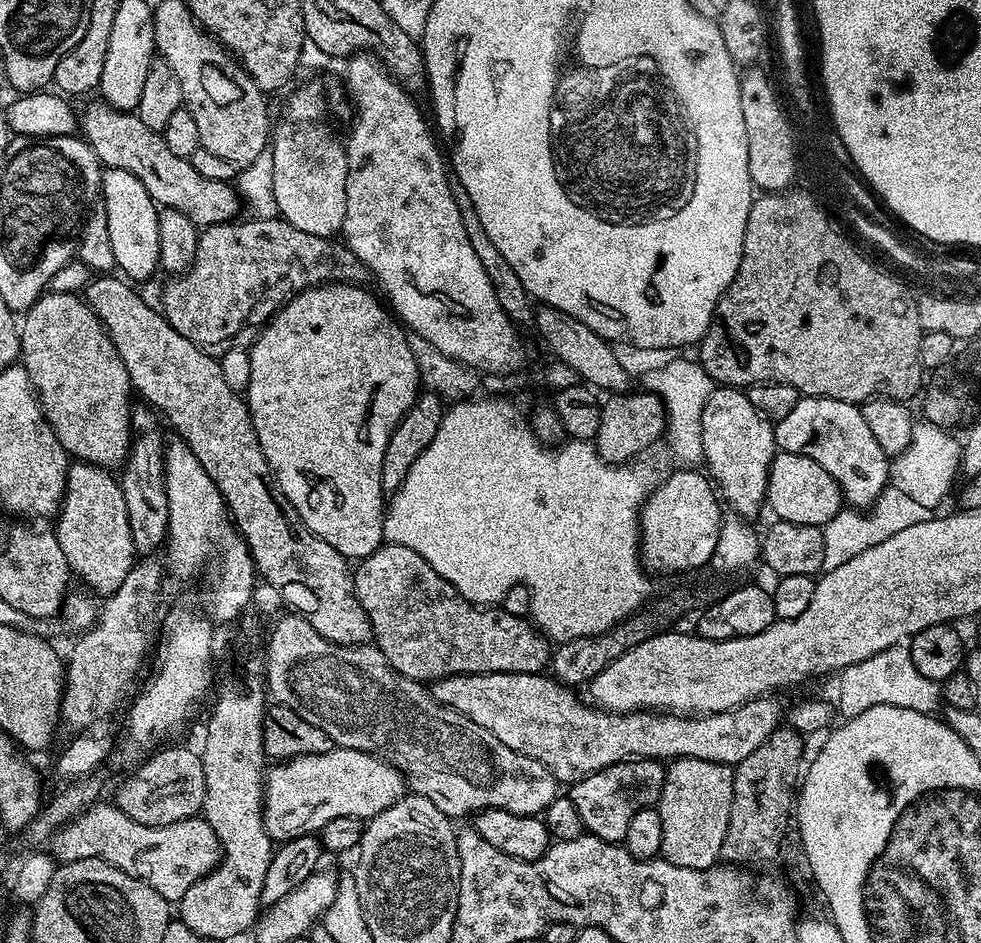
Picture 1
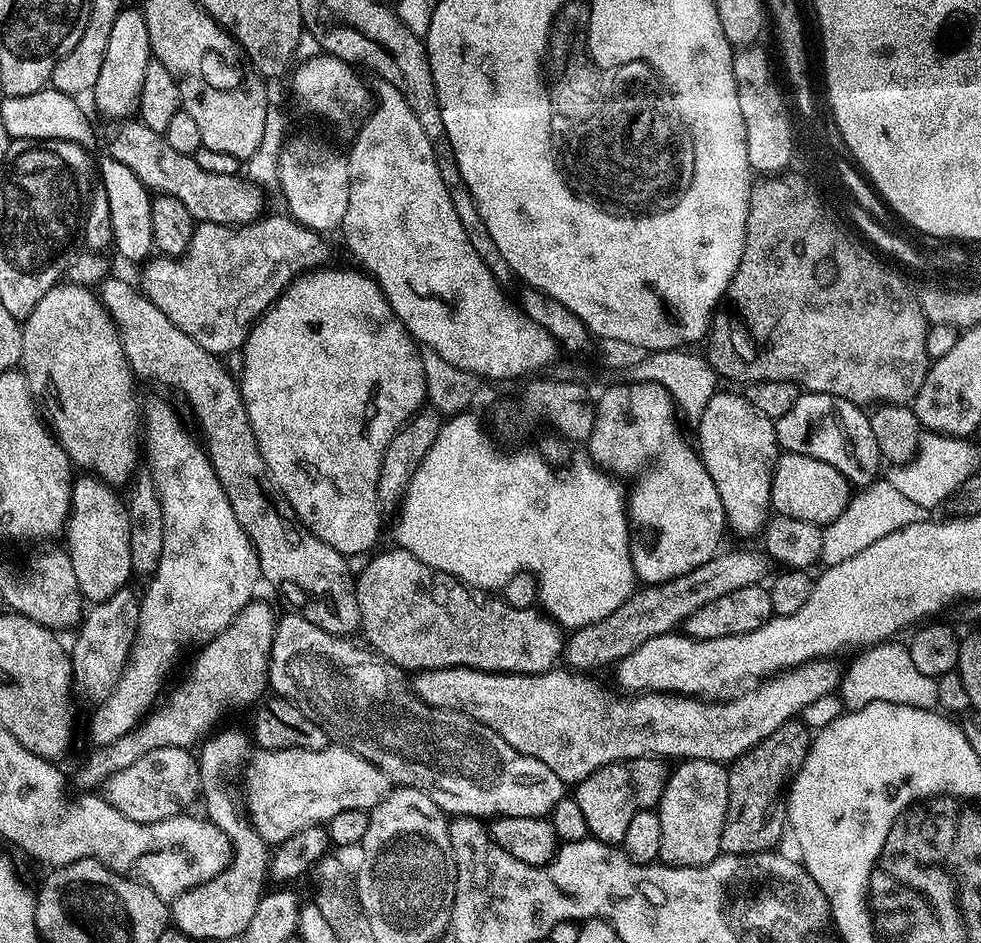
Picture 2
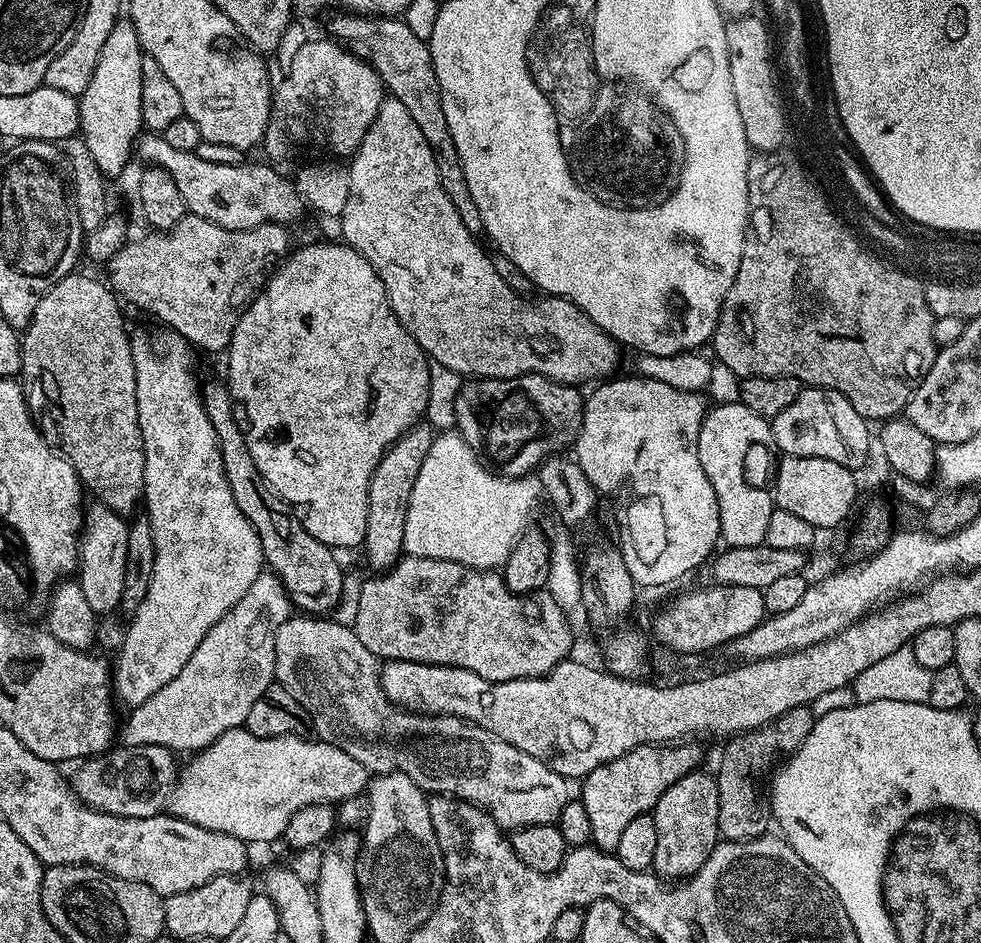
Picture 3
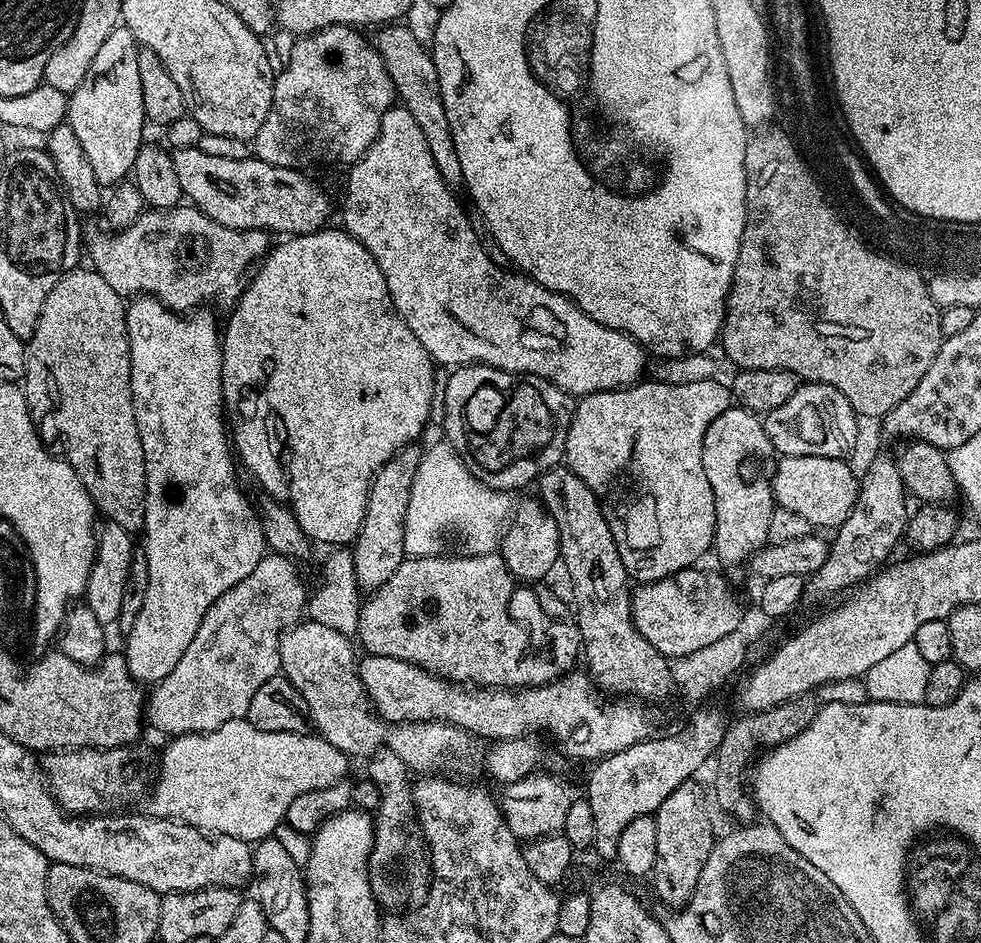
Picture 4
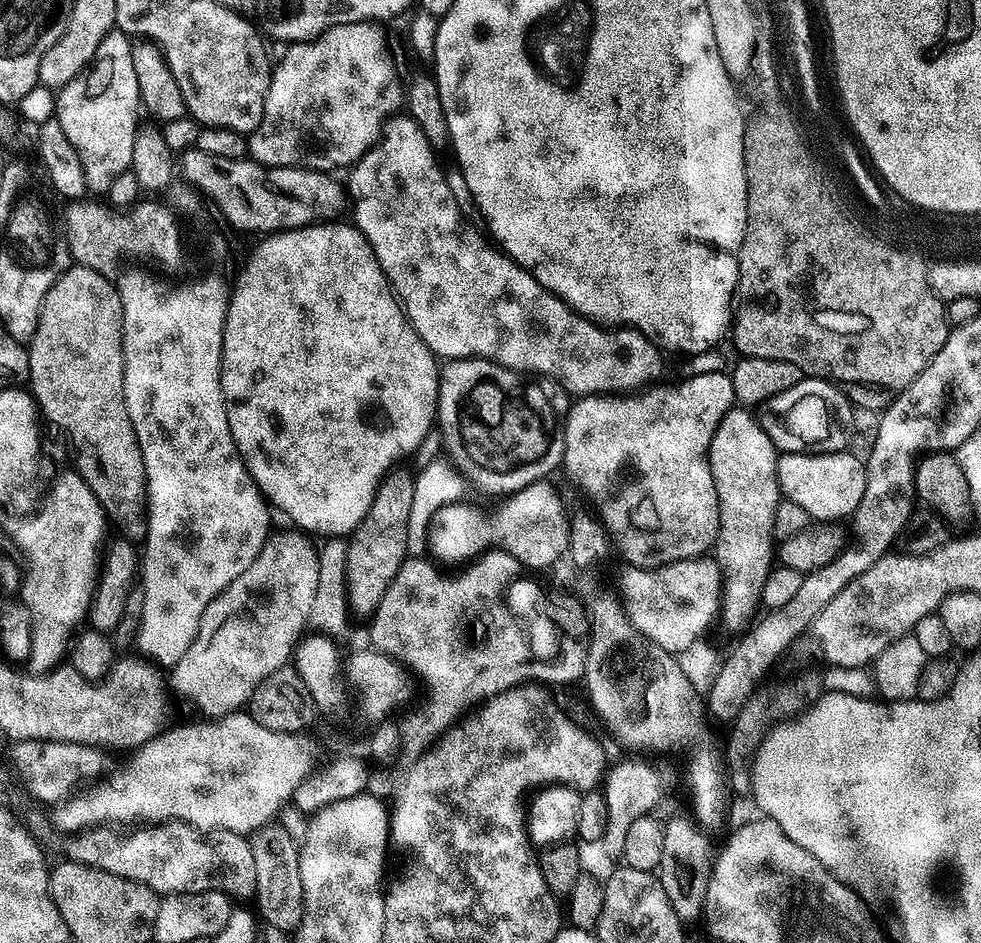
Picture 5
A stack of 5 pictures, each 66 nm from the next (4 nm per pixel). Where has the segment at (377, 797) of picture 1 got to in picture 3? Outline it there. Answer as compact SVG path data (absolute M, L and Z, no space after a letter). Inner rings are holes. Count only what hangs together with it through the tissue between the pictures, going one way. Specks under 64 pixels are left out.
M247 727L226 730L226 734L222 734L222 738L218 738L210 746L200 749L200 751L195 753L189 760L192 761L190 761L185 768L183 765L183 767L179 769L176 777L176 788L172 791L172 798L170 801L171 815L179 816L180 819L190 822L194 826L202 826L206 830L230 834L234 838L245 841L252 846L255 846L255 844L264 844L267 840L279 841L281 837L283 837L286 826L290 826L294 814L298 814L298 810L309 808L315 804L339 805L341 800L361 795L370 783L370 773L367 768L362 766L362 762L354 762L354 758L350 758L350 754L346 754L346 750L338 750L338 746L325 744L324 741L319 738L305 738L303 736L258 738L254 734L250 734Z

